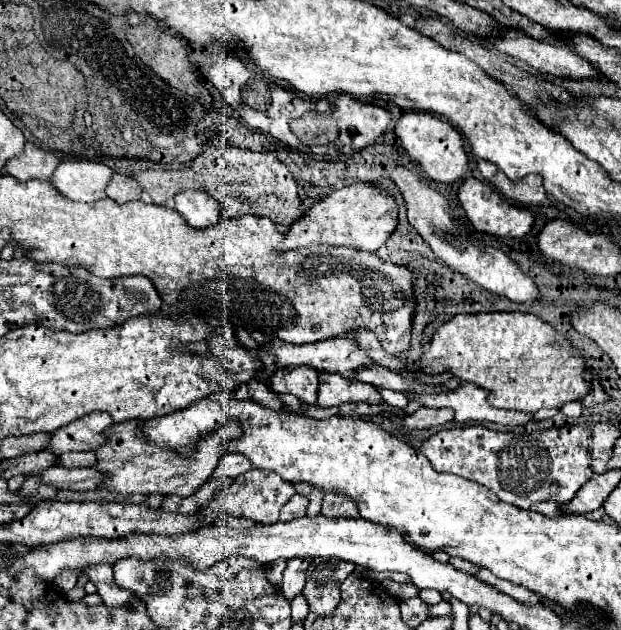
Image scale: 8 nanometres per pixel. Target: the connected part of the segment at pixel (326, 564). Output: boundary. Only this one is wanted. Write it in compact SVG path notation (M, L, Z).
M312 560L306 570L306 596L310 610L316 614L330 614L340 600L340 584L348 574L354 572L354 564L342 560Z

